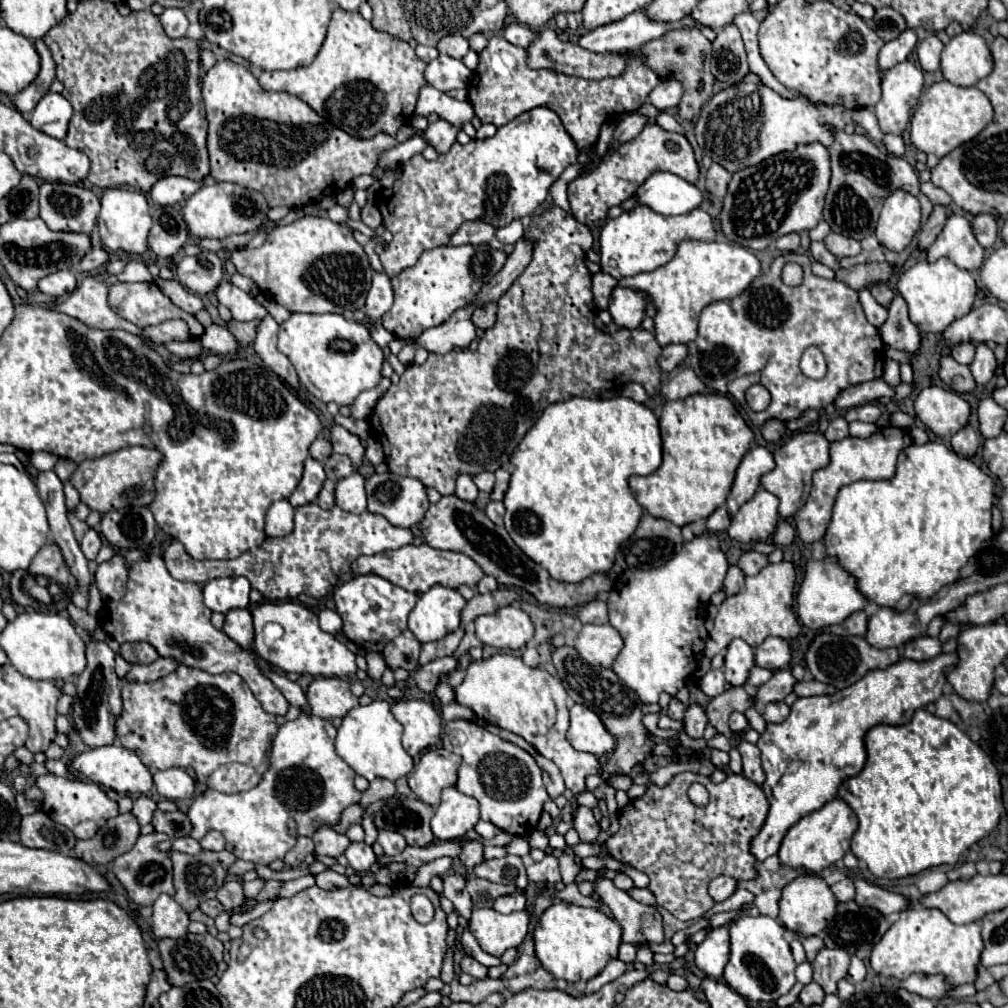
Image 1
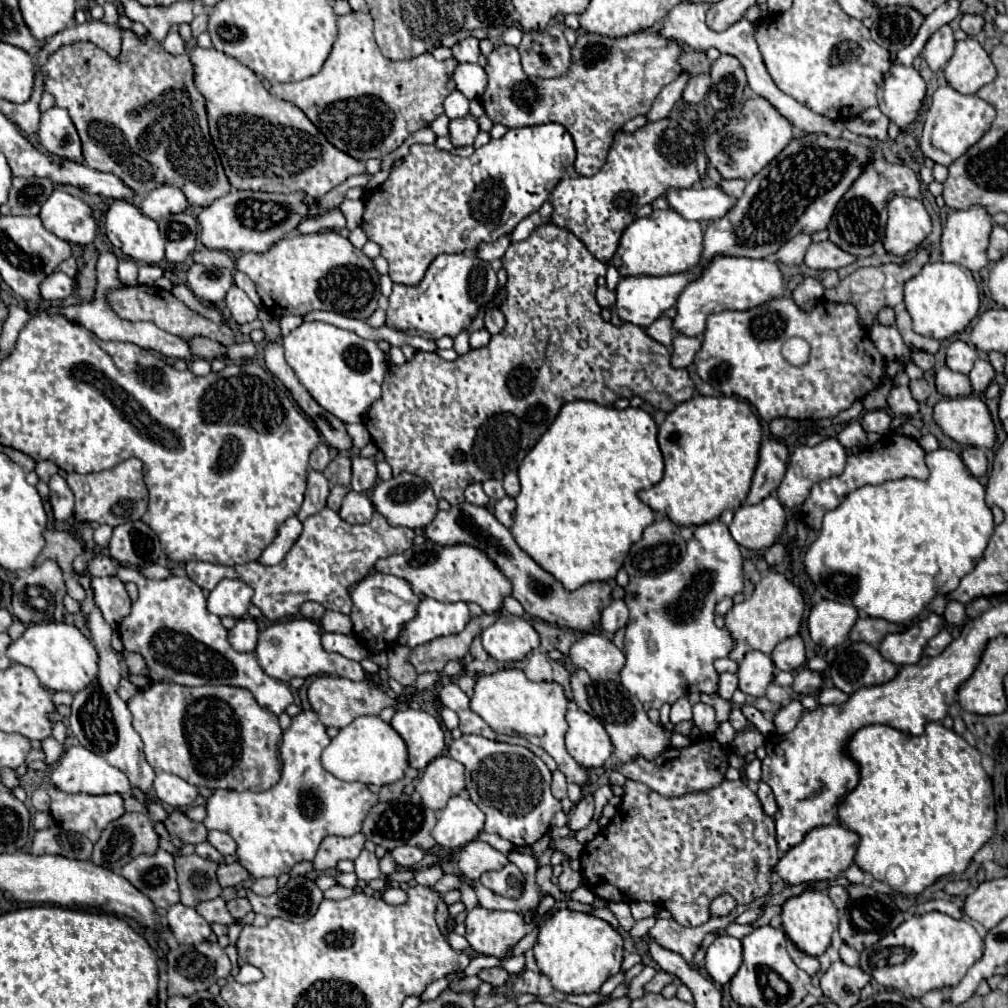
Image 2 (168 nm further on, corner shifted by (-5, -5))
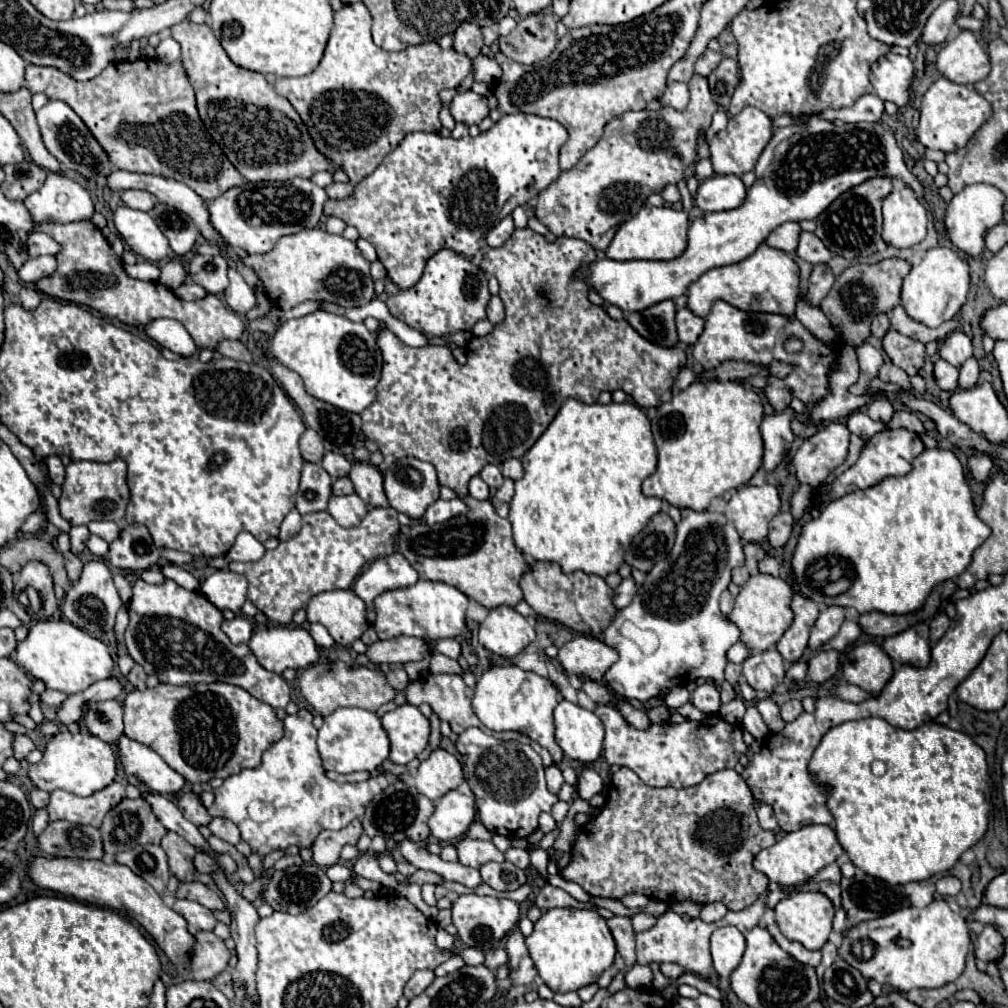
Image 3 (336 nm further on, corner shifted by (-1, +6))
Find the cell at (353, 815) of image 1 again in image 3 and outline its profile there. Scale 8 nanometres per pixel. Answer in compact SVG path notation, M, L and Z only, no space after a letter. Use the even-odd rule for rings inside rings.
M393 781L377 797L373 797L373 801L367 805L365 819L361 819L361 823L365 821L365 833L369 837L381 835L385 839L395 839L397 843L403 839L425 841L429 837L427 819L431 817L431 813L433 813L433 803L425 795L421 795L415 787L405 785L403 781Z

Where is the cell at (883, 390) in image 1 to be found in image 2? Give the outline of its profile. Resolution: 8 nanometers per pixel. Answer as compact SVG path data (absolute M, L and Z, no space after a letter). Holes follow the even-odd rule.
M897 386L887 398L887 406L895 416L915 416L919 412L919 402L911 396L907 386Z

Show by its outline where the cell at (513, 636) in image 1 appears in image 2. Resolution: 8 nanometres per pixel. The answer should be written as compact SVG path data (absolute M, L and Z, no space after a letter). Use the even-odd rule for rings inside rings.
M501 612L497 622L483 630L485 652L499 662L523 660L531 650L539 648L539 634L525 618Z

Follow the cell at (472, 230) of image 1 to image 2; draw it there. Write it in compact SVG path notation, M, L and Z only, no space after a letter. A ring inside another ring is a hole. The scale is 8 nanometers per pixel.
M501 236L501 238L497 238L495 242L489 242L489 244L483 244L483 246L481 246L479 250L477 250L477 256L479 256L481 260L487 260L487 262L493 262L493 260L499 260L499 258L503 258L505 250L509 248L509 244L511 244L509 236Z

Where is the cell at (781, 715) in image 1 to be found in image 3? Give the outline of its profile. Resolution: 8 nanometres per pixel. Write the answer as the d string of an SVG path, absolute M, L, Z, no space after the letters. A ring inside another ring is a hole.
M789 699L787 703L781 705L781 717L783 717L783 721L793 721L793 719L797 719L801 713L803 713L803 705L801 705L801 701L797 701L797 699Z

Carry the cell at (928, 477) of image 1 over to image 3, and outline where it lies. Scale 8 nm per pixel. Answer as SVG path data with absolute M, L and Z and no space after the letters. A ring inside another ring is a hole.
M925 449L913 461L913 471L901 477L885 477L869 489L857 489L831 501L817 519L803 525L803 533L793 553L793 575L797 589L815 603L855 607L859 613L913 613L931 589L947 579L961 575L973 561L973 553L991 535L991 529L979 519L973 495L961 461L949 449ZM843 577L851 579L843 593L831 593L829 587Z

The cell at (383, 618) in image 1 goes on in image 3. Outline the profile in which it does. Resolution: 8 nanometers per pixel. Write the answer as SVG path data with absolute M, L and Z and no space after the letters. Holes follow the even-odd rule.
M393 553L389 557L375 559L353 583L353 593L365 601L367 605L367 621L375 621L373 613L373 601L377 595L393 589L411 587L417 583L417 571L407 563L407 559L399 553Z

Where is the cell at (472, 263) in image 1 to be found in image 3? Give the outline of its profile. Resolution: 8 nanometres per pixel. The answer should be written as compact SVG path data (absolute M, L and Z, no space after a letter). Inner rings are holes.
M441 249L427 261L425 273L411 289L389 295L385 303L393 317L405 321L425 337L441 337L469 331L479 319L485 319L489 297L485 271L469 257L455 253L453 249Z

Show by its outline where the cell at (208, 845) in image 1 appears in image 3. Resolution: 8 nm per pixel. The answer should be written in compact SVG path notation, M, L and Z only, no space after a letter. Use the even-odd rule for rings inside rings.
M213 817L211 823L209 823L209 829L215 837L231 843L231 845L237 845L241 841L241 835L239 835L239 829L235 827L233 821L229 819L223 819L223 817Z

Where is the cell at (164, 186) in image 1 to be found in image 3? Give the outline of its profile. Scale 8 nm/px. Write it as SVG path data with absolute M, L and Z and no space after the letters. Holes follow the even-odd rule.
M121 191L121 201L139 211L151 211L153 205L157 205L157 197L153 197L149 191Z

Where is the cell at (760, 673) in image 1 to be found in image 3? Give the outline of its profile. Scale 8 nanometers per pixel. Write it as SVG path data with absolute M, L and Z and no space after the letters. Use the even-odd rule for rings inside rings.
M799 660L788 668L786 671L786 678L791 681L805 681L807 677L807 664Z

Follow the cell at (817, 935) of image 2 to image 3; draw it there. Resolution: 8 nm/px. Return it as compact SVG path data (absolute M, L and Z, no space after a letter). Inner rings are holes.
M797 891L775 905L775 919L781 933L787 939L799 941L805 949L821 949L825 945L831 933L833 915L835 915L833 903L821 891Z

